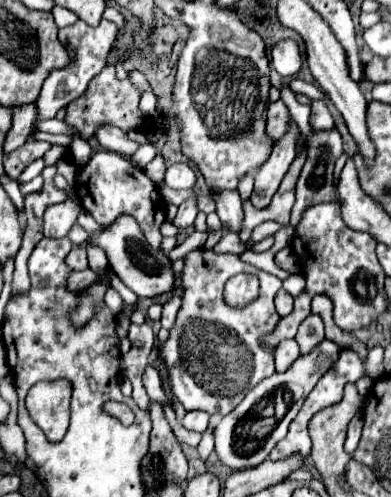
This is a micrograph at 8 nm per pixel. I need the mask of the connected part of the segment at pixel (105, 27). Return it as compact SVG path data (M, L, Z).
M77 20L72 26L64 28L64 32L66 32L66 44L74 52L74 60L64 70L54 70L46 78L42 92L40 92L40 98L36 100L36 106L40 110L38 120L54 118L60 108L68 106L70 102L80 98L80 94L84 94L84 90L88 88L88 82L106 66L106 56L108 56L112 42L116 38L116 24L102 20L98 26L88 26L86 22Z

